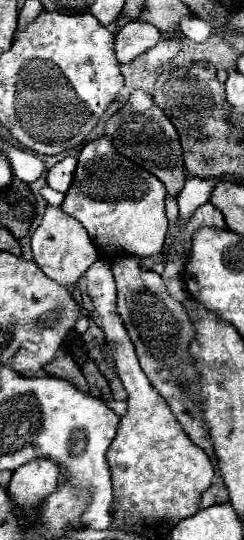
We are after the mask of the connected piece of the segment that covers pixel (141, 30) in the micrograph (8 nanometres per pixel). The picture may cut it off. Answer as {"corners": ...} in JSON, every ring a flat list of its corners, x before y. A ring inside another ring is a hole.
{"corners":[[131,21,115,35,115,55,121,65,131,63,143,51,161,41,161,31,145,21]]}

